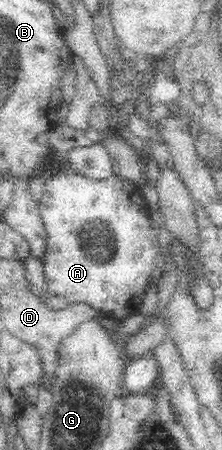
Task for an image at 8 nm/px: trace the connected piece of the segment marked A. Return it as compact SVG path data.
M67 163L64 169L57 169L49 179L42 183L42 196L37 202L39 213L49 234L47 242L47 251L42 257L44 265L45 281L47 282L47 297L60 296L68 303L85 303L101 311L103 316L111 317L117 321L123 321L126 317L131 317L139 313L139 307L144 300L144 293L147 291L150 282L150 273L156 261L156 256L160 253L159 240L157 239L157 230L151 227L151 210L141 194L140 187L131 180L113 176L104 180L89 180L81 177L72 166Z

